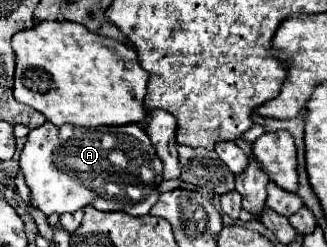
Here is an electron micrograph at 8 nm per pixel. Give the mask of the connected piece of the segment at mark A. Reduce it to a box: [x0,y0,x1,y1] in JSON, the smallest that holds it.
[19,123,163,215]

